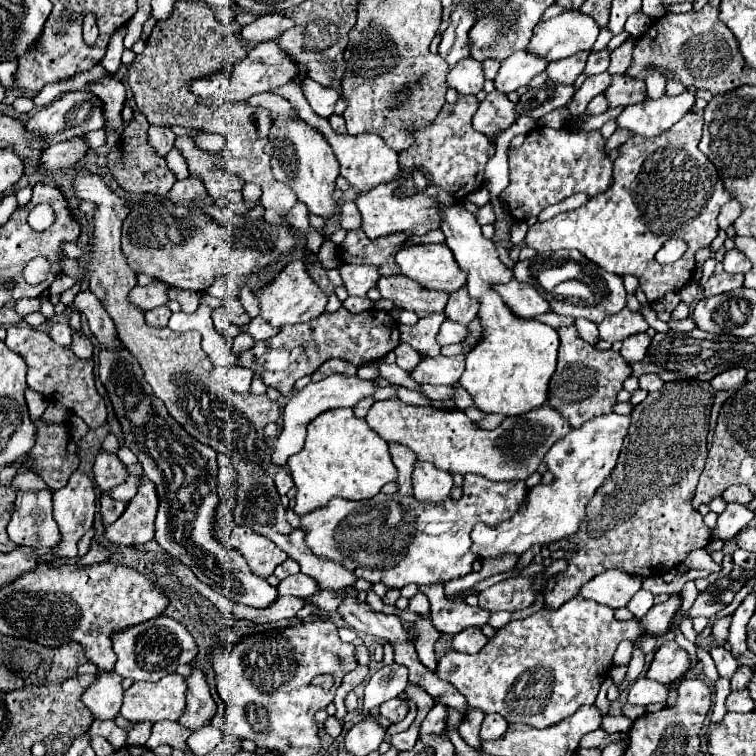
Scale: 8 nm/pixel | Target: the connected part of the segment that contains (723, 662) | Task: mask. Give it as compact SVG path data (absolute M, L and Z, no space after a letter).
M710 646L710 656L712 656L712 660L716 662L718 674L720 674L720 676L726 676L726 678L732 678L732 674L734 674L736 668L738 668L736 658L734 658L724 646Z

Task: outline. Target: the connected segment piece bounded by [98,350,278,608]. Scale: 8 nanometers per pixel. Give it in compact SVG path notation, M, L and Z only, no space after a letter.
M100 350L98 376L122 424L126 446L136 454L146 476L156 484L160 508L156 516L154 540L176 560L184 562L200 582L224 594L228 600L252 608L272 606L278 598L276 588L250 572L246 560L216 538L212 524L220 504L216 452L196 438L190 438L190 434L186 434L186 430L168 414L166 406L154 396L150 384L144 380L140 364L128 350Z

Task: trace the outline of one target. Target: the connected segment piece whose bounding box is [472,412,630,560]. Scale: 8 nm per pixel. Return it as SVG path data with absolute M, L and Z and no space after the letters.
M606 414L586 422L582 428L570 430L570 434L558 440L546 454L544 462L554 474L554 482L544 486L538 484L528 490L528 500L514 518L500 522L496 528L476 526L472 532L472 552L482 560L496 558L502 554L524 554L532 544L550 544L574 534L584 520L586 504L594 496L596 488L610 476L616 466L624 436L628 434L630 416Z

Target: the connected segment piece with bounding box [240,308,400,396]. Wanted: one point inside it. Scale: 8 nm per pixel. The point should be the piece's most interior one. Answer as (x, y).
(299, 350)

